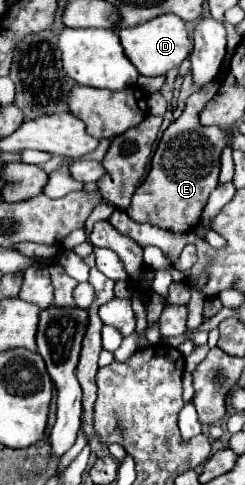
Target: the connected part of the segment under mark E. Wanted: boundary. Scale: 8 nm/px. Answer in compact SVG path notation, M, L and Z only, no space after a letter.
M209 82L203 90L189 96L183 114L163 132L159 148L151 162L151 172L143 184L135 190L131 206L127 208L129 218L135 222L147 222L171 232L191 232L201 218L203 206L209 194L219 184L219 156L227 144L227 134L217 126L201 126L199 112L209 98L215 96L219 86Z

